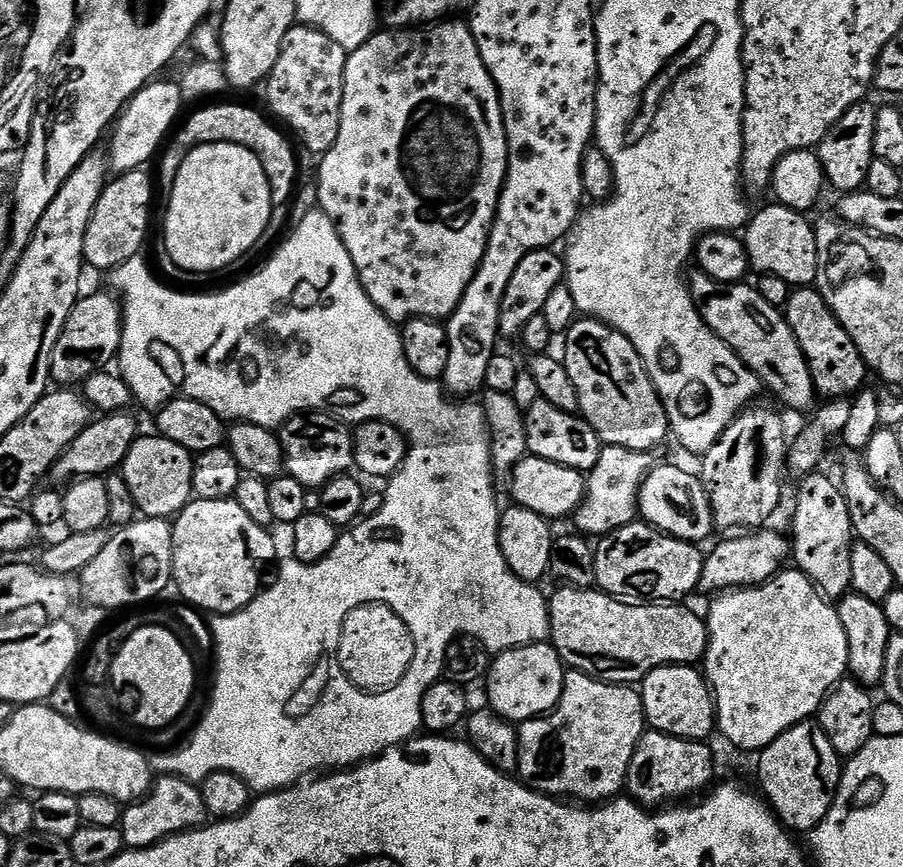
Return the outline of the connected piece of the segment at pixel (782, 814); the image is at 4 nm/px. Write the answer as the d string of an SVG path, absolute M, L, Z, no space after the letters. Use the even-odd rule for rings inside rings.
M819 723L796 724L759 755L759 791L763 799L785 828L796 834L811 834L822 822L822 818L826 818L840 785L842 757L836 753L834 746L830 746L830 738L826 738Z

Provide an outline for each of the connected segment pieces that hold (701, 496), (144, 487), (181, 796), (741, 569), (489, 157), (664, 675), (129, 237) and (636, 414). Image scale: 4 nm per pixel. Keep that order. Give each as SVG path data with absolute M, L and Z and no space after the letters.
M672 464L653 467L644 479L640 491L639 515L643 523L652 525L676 540L686 540L694 545L699 545L700 540L714 532L710 498L699 475L692 473L691 476L686 469L675 468Z
M159 434L137 435L130 454L126 454L122 465L122 475L130 494L134 494L137 509L145 517L153 520L168 520L180 512L193 499L192 462L193 453L187 452L178 442Z
M157 775L151 792L144 799L129 803L121 811L118 827L124 839L125 849L131 850L149 848L169 836L177 836L179 832L203 828L209 820L206 802L202 802L202 794L197 785L177 776Z
M752 530L747 534L736 534L724 541L711 553L704 557L702 578L699 591L723 594L729 590L742 588L756 588L771 580L777 572L781 571L780 560L788 560L790 556L790 540L787 535L769 530Z
M456 18L433 22L427 26L413 26L403 30L377 31L358 50L349 52L344 75L342 98L342 122L338 138L329 152L323 153L320 164L319 211L326 213L334 222L346 250L356 267L360 284L366 290L370 302L382 310L387 320L447 321L452 311L462 302L466 286L474 278L488 245L488 231L496 220L496 208L500 205L500 192L508 173L508 143L504 133L504 115L500 109L500 95L492 75L480 57L474 34L467 23L459 24Z
M668 664L665 668L654 670L642 681L642 699L647 723L655 731L701 742L707 741L707 736L717 731L716 702L712 699L712 689L695 667Z
M137 170L134 172L125 172L117 175L111 182L105 184L104 193L98 198L98 202L94 206L94 214L90 218L90 222L86 226L86 234L84 235L84 263L90 269L92 268L105 268L105 270L111 270L122 266L122 262L126 262L130 258L141 255L142 249L140 247L144 244L144 239L148 236L148 211L152 208L152 184L154 188L154 180L147 176L147 171Z
M580 318L563 340L562 363L566 374L570 374L574 390L578 390L579 415L594 429L600 441L626 450L652 452L664 439L669 439L664 404L630 338L600 320Z

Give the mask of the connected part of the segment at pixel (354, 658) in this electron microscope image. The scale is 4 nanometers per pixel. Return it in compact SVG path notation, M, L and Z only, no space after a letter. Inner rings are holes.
M386 602L354 606L350 614L340 616L340 624L336 624L336 648L332 651L332 660L336 660L336 668L340 668L340 676L344 676L344 684L362 690L362 694L370 698L382 698L396 692L396 688L408 680L408 672L412 672L417 655L414 634L410 634L406 622L398 618L394 606Z

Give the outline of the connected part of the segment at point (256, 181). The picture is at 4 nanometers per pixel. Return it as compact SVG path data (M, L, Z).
M203 144L194 149L182 162L169 196L172 197L168 200L168 213L164 216L164 244L168 247L169 258L181 268L177 269L184 274L192 274L188 272L220 272L223 268L231 269L236 260L245 256L250 250L250 246L254 246L254 242L258 242L258 238L262 238L262 234L269 231L271 224L268 223L271 222L272 211L274 211L270 182L266 178L266 170L262 170L262 162L258 162L256 155L250 150L246 150L246 146L234 146L233 144Z

